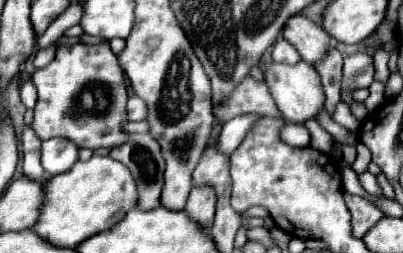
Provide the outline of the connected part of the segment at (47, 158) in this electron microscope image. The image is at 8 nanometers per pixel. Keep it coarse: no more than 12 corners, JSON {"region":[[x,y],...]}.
{"region":[[67,138],[43,142],[41,164],[49,176],[79,160],[79,146]]}

